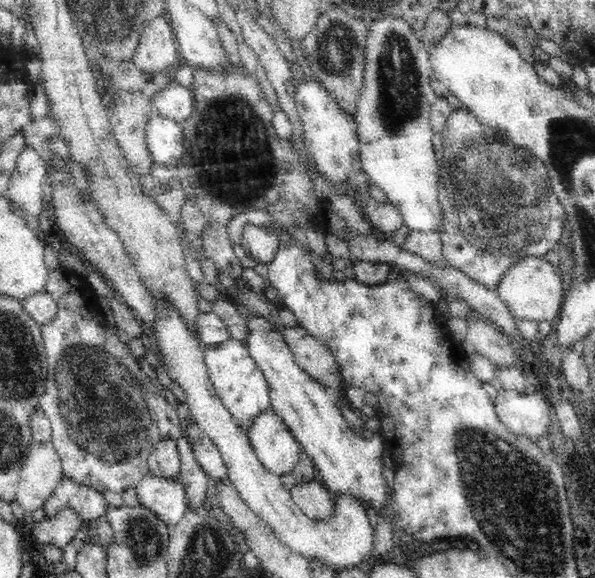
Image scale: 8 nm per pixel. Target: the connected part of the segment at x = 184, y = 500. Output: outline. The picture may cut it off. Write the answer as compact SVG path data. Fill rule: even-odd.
M149 472L142 477L136 489L141 504L157 514L170 528L182 520L189 506L187 488L180 474L164 477Z

